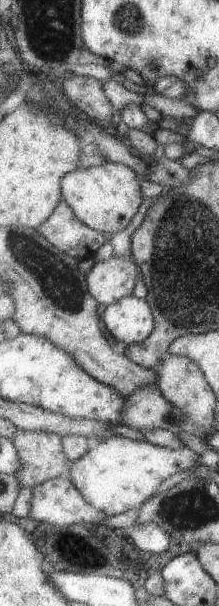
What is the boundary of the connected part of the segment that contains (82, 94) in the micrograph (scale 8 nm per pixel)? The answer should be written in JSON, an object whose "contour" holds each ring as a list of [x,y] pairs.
{"contour":[[[75,76],[62,82],[63,92],[88,115],[91,121],[105,123],[113,117],[113,103],[106,96],[103,81],[86,76]]]}

